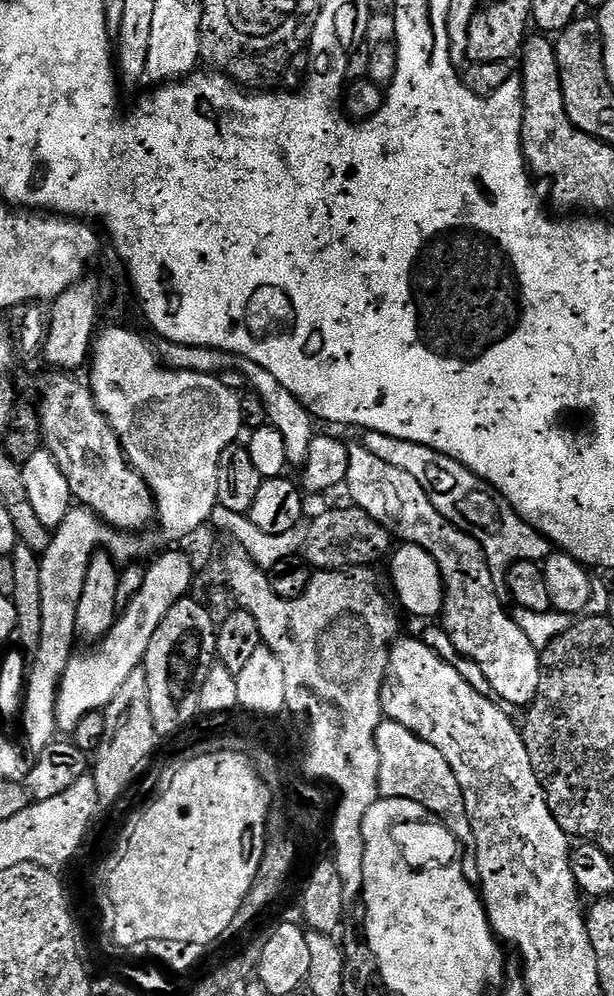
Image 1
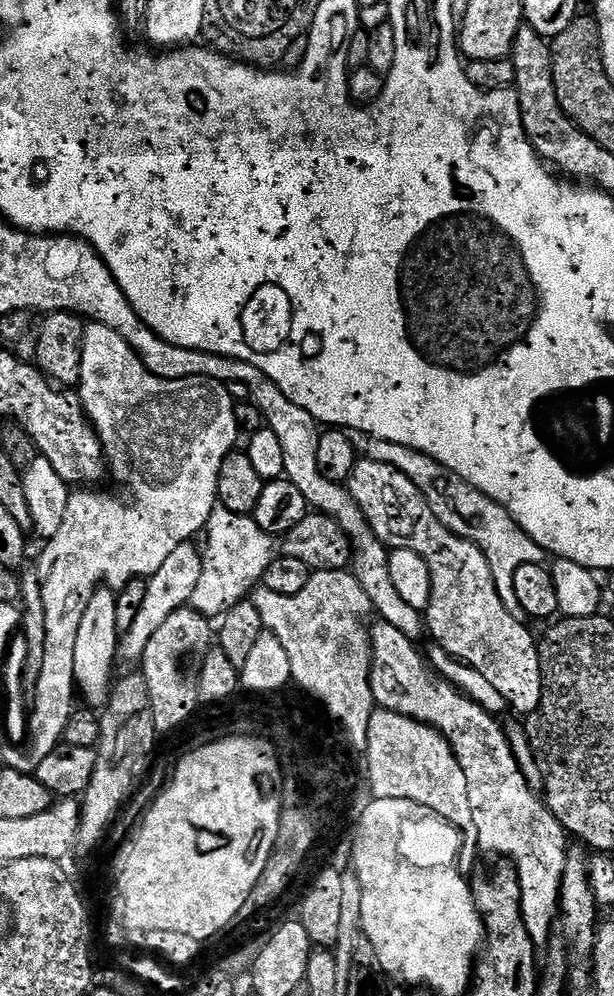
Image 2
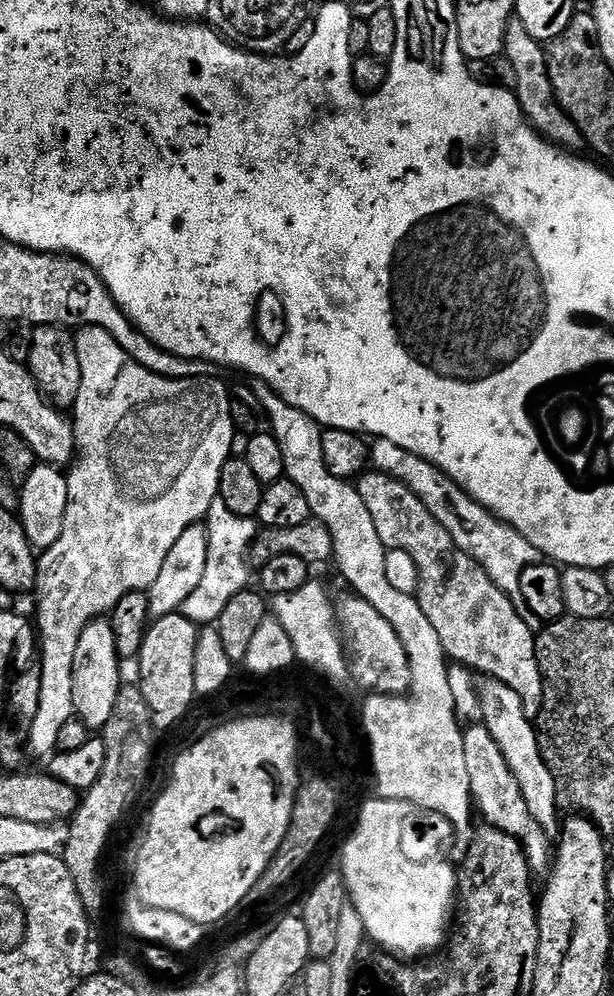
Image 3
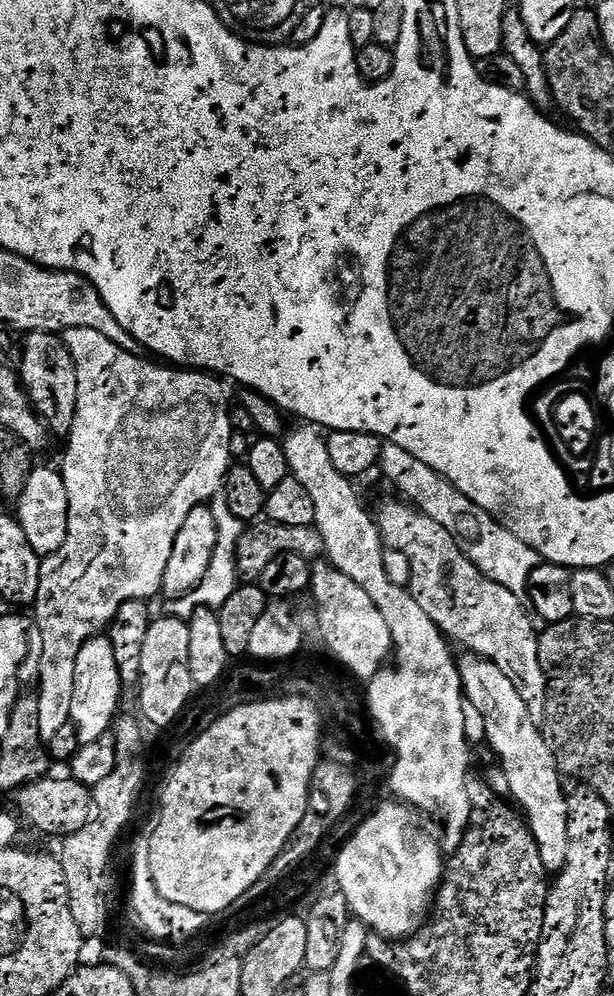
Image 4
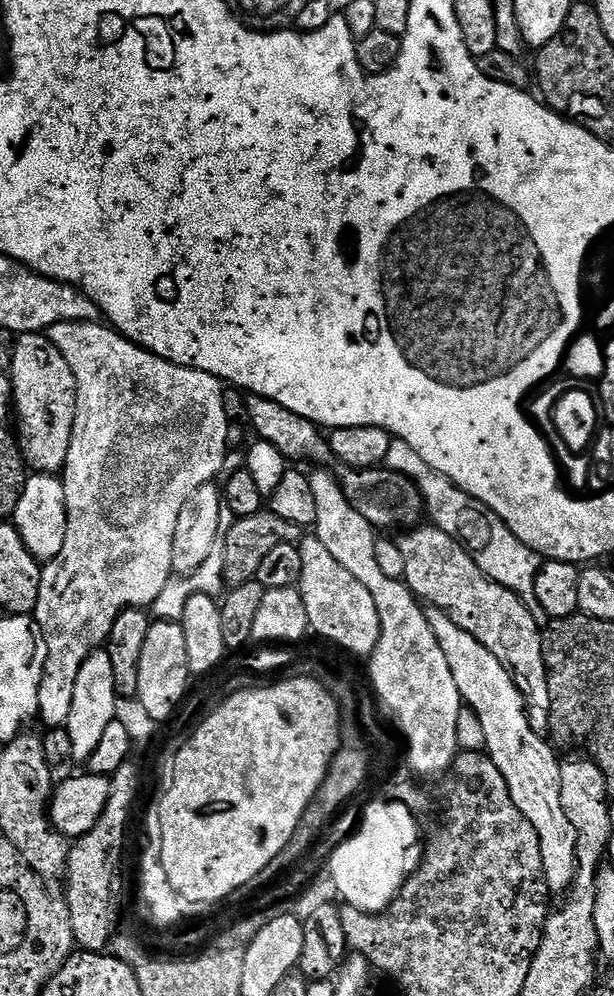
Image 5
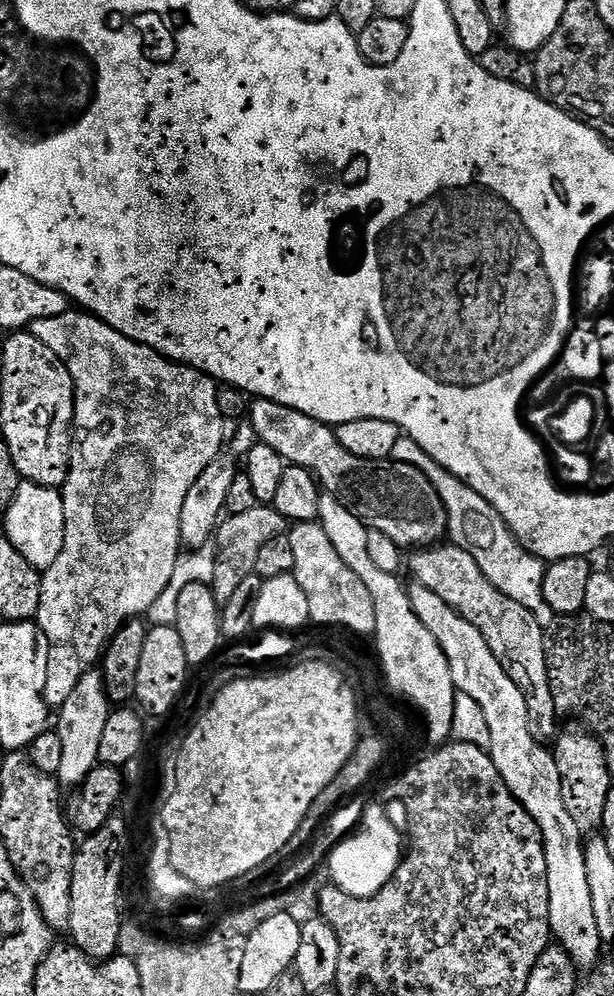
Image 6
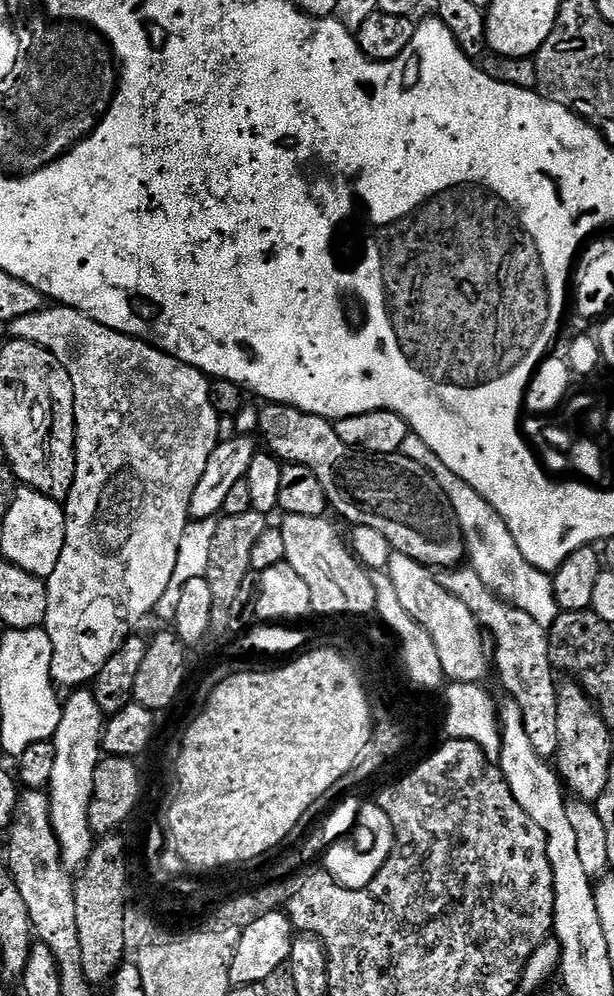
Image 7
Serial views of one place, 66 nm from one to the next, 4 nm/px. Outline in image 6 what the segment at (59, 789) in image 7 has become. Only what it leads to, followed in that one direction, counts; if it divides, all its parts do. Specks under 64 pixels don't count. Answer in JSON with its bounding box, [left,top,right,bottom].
[55,670,110,786]

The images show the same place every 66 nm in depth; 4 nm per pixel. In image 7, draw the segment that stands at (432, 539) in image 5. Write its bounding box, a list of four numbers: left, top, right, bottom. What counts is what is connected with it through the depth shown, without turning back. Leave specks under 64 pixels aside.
[439,566,558,758]

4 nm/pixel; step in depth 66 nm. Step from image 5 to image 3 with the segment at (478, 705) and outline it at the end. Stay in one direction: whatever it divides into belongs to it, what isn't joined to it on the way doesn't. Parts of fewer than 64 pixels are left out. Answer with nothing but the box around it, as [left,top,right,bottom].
[478,679,562,833]

